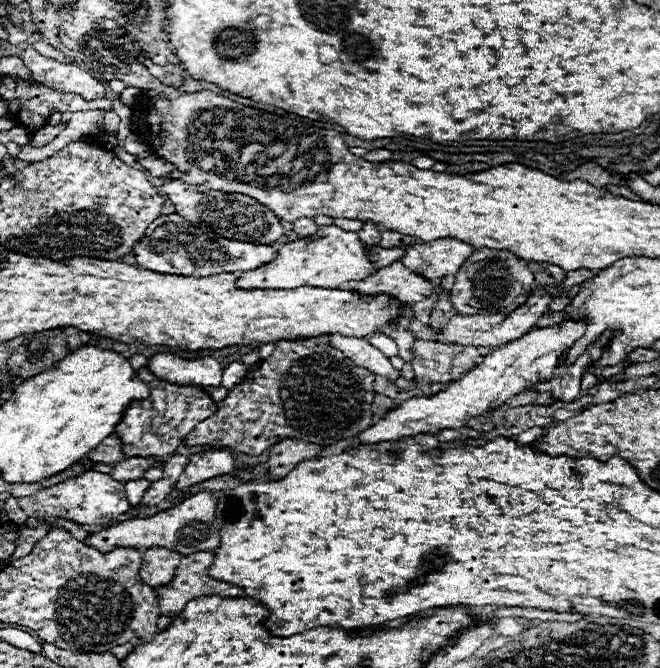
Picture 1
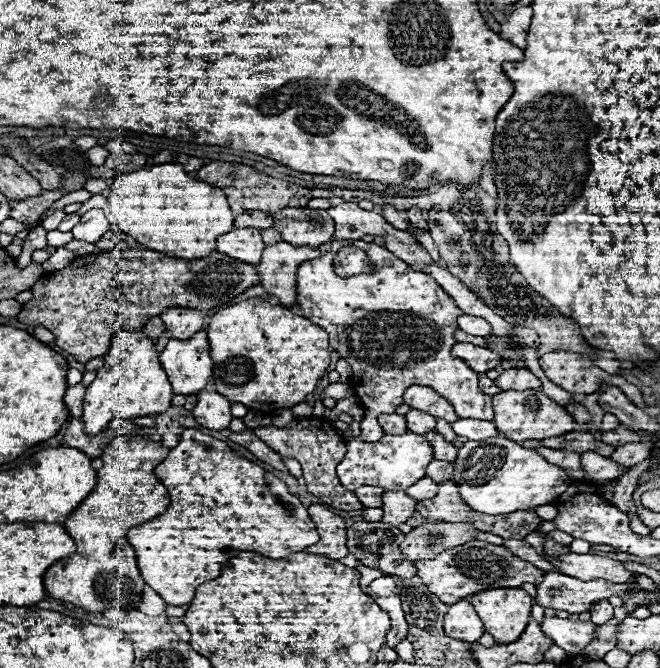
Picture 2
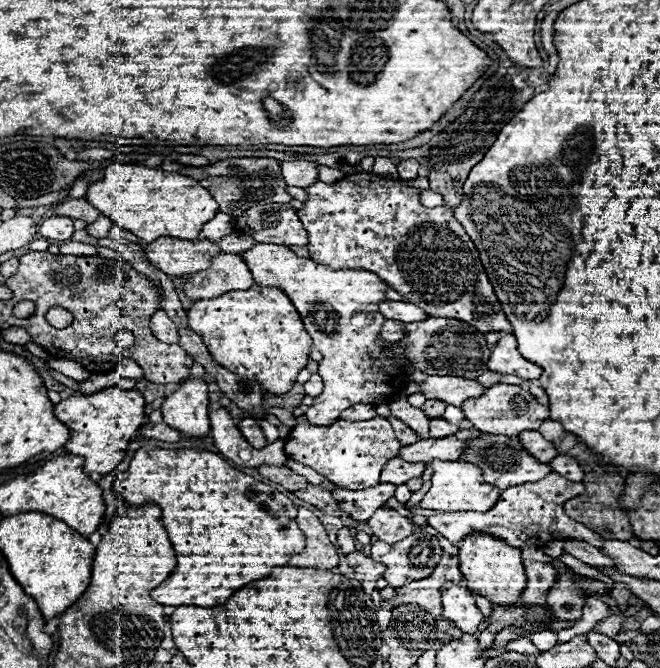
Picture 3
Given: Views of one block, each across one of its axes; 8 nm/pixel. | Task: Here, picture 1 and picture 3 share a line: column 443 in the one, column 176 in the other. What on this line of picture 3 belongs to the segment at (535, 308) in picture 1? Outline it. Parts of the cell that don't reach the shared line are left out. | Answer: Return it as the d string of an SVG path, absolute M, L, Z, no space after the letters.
M158 310L158 312L152 316L150 328L152 328L152 332L154 332L154 336L156 336L158 340L170 342L170 344L172 344L172 342L178 342L178 330L176 330L174 322L172 322L162 310Z

